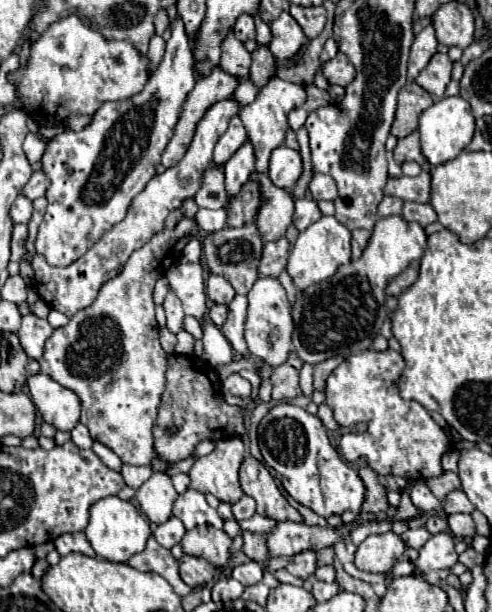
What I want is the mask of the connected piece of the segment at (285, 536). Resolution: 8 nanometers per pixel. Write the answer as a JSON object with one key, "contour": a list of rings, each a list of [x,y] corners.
{"contour":[[[278,521],[270,533],[264,533],[264,543],[272,557],[292,557],[306,549],[320,551],[328,545],[334,545],[338,539],[346,539],[348,535],[348,525],[334,531],[324,527],[310,527],[306,523]]]}

